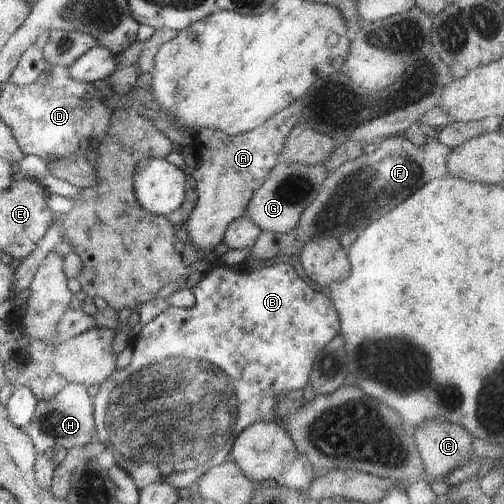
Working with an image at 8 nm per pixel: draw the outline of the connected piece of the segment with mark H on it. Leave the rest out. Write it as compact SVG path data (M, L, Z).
M68 383L51 402L38 401L32 421L24 430L31 438L35 452L44 453L54 446L68 451L88 444L96 434L92 404L92 391L77 383Z

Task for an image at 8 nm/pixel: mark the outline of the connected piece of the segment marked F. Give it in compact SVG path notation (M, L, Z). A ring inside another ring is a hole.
M404 136L389 137L378 142L374 152L362 152L362 144L354 144L354 160L348 160L327 174L327 178L320 184L316 197L312 203L302 212L298 225L286 233L269 233L261 231L256 243L252 245L250 255L245 259L245 264L252 263L257 259L269 260L272 258L282 258L283 256L299 256L303 245L314 238L338 239L344 232L349 232L355 225L364 229L366 224L371 223L371 218L377 220L382 216L382 212L390 212L392 208L398 206L398 202L406 200L406 196L413 194L417 189L428 183L428 180L437 177L446 177L447 157L452 149L442 145L437 140L427 143L423 147L412 145Z

